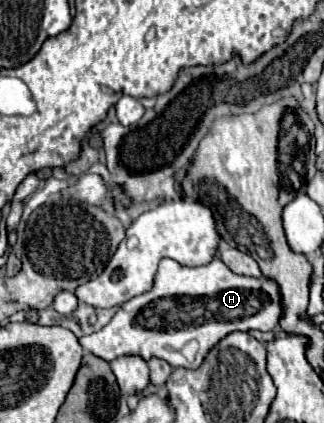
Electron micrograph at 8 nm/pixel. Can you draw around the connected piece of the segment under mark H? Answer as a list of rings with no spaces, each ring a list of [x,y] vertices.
[[[161,259],[153,287],[119,307],[101,331],[79,337],[79,343],[105,361],[121,355],[143,355],[145,361],[159,357],[171,367],[197,369],[225,335],[251,329],[273,331],[281,317],[279,285],[265,275],[235,275],[221,259],[201,267],[183,267],[173,259]]]

